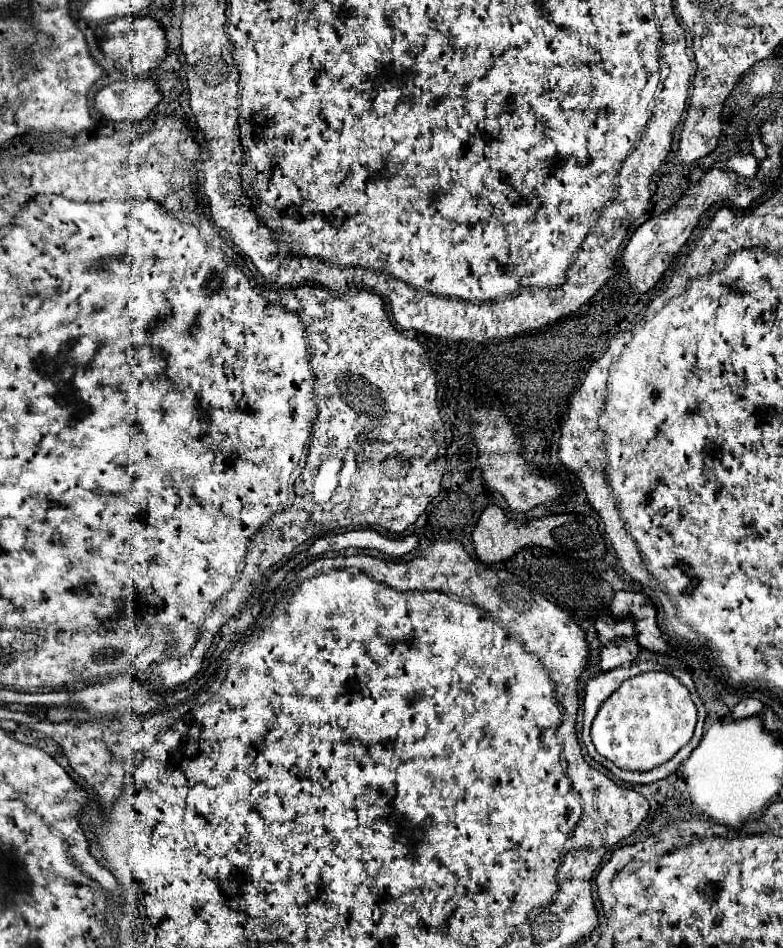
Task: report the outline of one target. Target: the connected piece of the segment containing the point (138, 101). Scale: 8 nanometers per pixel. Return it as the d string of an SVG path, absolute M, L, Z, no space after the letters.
M151 78L113 82L105 86L95 108L109 120L143 120L161 102L161 92Z

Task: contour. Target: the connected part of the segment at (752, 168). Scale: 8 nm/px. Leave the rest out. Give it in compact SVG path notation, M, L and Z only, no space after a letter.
M737 154L737 156L729 158L723 166L733 170L733 172L737 172L737 174L741 174L741 176L747 176L747 178L753 178L757 174L757 160L755 160L755 156L741 156L741 154Z

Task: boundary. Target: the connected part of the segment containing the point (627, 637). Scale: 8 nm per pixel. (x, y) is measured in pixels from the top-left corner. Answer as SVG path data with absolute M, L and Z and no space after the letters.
M607 614L597 620L595 630L599 632L601 640L601 656L599 656L601 670L611 670L621 664L633 662L641 652L635 624L629 618L615 620L611 614Z

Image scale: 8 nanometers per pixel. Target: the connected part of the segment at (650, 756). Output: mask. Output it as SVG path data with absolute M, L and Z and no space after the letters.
M645 672L625 680L599 708L591 738L597 752L613 764L647 772L671 760L693 736L697 710L689 690L667 672Z

